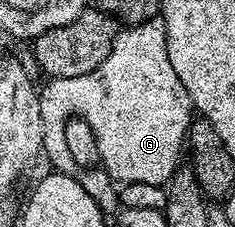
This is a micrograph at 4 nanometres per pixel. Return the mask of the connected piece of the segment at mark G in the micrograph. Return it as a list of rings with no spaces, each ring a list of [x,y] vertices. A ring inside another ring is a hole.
[[[150,18],[136,26],[129,26],[127,30],[119,30],[108,58],[96,70],[88,75],[51,78],[41,86],[38,97],[44,124],[42,150],[51,168],[63,170],[66,164],[66,125],[71,119],[81,119],[88,123],[96,137],[101,168],[104,167],[117,183],[142,182],[165,186],[179,168],[180,153],[182,151],[183,154],[189,136],[193,105],[184,83],[180,82],[179,75],[169,62],[166,24],[162,19]]]

